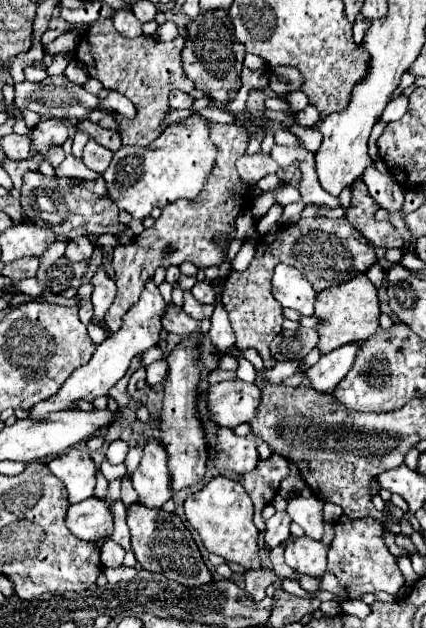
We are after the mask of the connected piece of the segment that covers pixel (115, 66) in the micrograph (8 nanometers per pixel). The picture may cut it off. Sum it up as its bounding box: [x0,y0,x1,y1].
[75,19,195,145]

